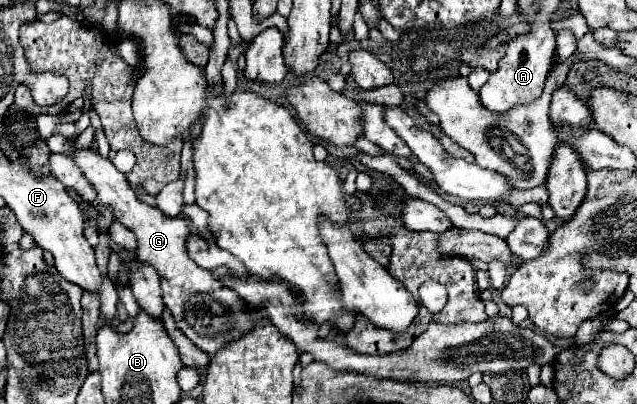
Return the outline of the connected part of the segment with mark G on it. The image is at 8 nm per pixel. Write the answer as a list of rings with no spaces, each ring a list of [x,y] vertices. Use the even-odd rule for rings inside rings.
[[[74,145],[74,153],[72,153],[74,161],[78,163],[78,167],[82,169],[84,177],[94,185],[96,193],[98,193],[98,203],[108,205],[114,209],[116,221],[120,221],[122,225],[126,225],[138,241],[138,261],[146,263],[150,267],[154,267],[162,279],[162,287],[168,295],[172,295],[174,301],[188,301],[192,295],[200,295],[200,293],[214,293],[218,289],[224,289],[222,283],[218,279],[214,279],[210,275],[210,271],[198,267],[186,249],[186,241],[190,237],[190,227],[188,221],[184,217],[166,217],[160,209],[154,209],[142,201],[136,199],[134,191],[130,189],[124,173],[120,173],[112,161],[104,159],[98,155],[98,151],[92,149],[76,149]]]

